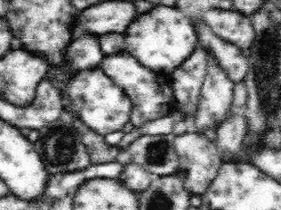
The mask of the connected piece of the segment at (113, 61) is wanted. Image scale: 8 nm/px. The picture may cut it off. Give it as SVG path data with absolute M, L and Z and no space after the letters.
M125 49L120 53L107 55L101 61L100 68L108 77L114 80L114 83L121 87L125 94L128 95L132 102L132 111L129 118L130 123L134 127L142 127L146 121L164 117L164 115L177 110L176 101L174 101L174 94L172 93L171 85L168 78L159 72L148 69L139 60L130 55Z

